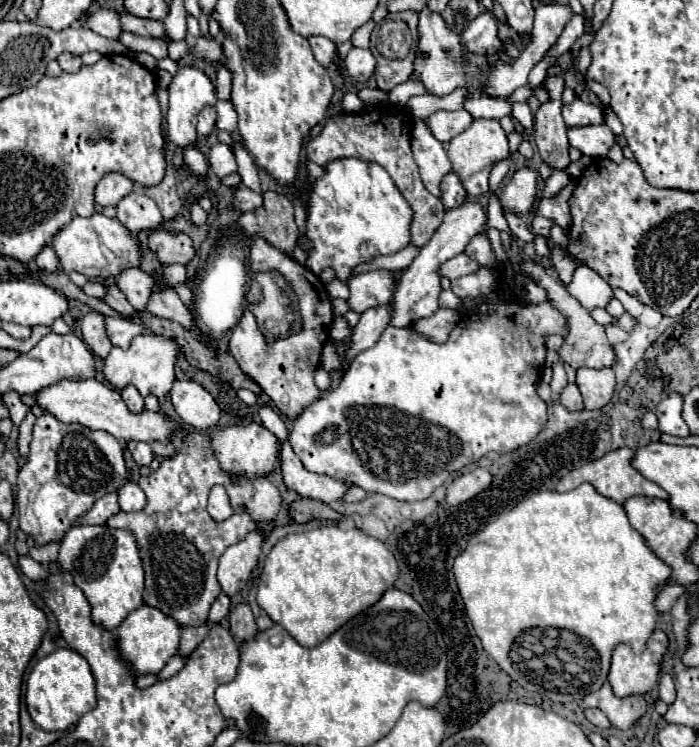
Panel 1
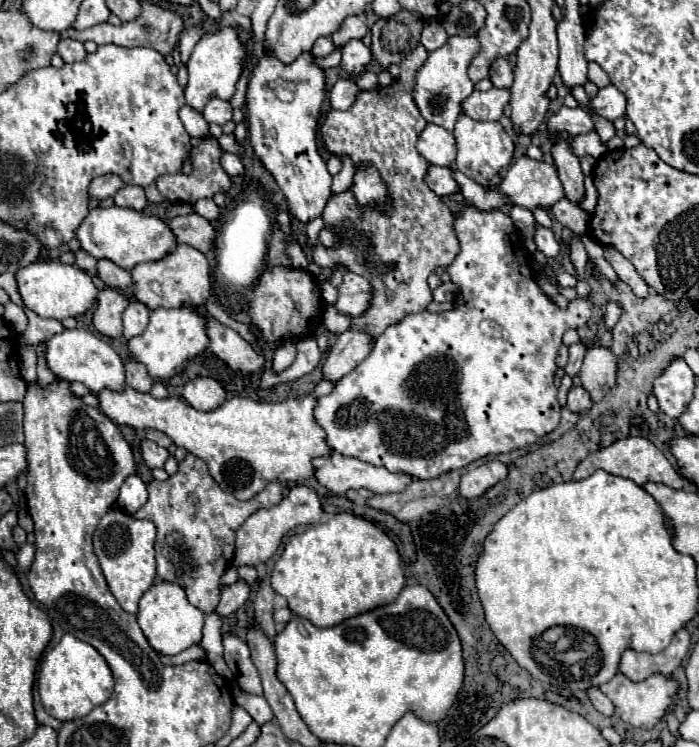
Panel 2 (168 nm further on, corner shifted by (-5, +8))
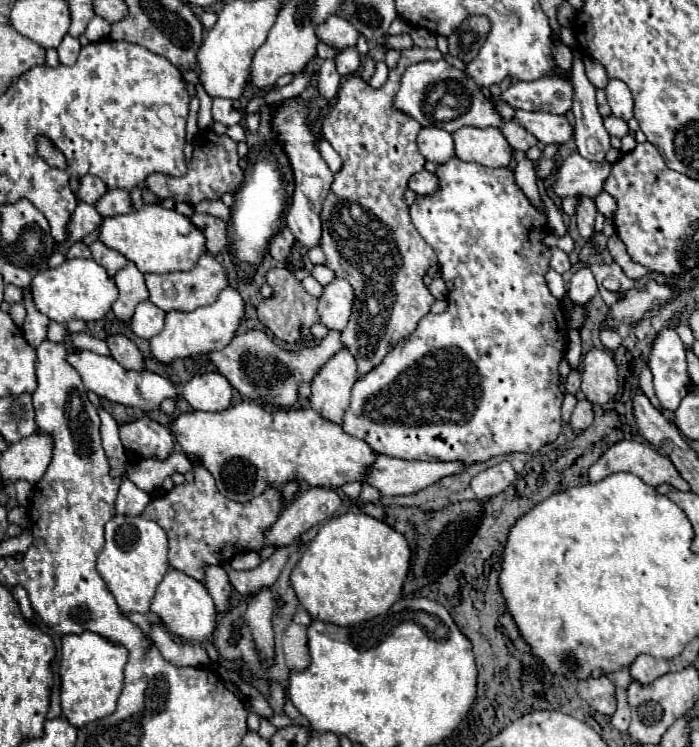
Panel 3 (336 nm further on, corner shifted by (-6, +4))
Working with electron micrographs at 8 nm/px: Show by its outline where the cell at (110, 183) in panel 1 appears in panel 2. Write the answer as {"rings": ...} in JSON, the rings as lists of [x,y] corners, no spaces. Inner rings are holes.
{"rings":[[[102,175],[102,177],[96,177],[92,183],[90,183],[90,195],[96,197],[96,199],[106,199],[106,197],[114,197],[126,183],[116,177],[116,175]]]}

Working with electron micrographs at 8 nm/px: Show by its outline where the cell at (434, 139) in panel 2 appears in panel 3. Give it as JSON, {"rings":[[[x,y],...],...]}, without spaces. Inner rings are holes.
{"rings":[[[423,127],[419,131],[417,145],[419,145],[421,155],[427,161],[433,161],[433,163],[445,163],[445,161],[449,161],[455,155],[453,137],[445,129]]]}

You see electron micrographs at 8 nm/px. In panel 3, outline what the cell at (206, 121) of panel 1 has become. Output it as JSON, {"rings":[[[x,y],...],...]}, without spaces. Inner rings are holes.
{"rings":[[[215,97],[213,99],[213,119],[223,123],[223,125],[237,125],[245,117],[245,109],[237,99],[223,99]]]}

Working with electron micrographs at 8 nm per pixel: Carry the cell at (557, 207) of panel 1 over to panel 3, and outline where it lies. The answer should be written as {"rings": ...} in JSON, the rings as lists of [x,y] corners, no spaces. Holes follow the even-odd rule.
{"rings":[[[605,191],[597,197],[595,205],[597,205],[597,209],[599,209],[607,219],[609,219],[609,217],[613,217],[613,215],[615,215],[615,211],[617,211],[617,201],[613,201],[613,197],[611,197],[609,193],[605,193]]]}

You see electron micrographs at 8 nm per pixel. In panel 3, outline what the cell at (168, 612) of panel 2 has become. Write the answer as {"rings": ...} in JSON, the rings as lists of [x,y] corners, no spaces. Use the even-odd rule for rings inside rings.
{"rings":[[[169,569],[169,573],[159,583],[157,593],[153,597],[153,603],[151,603],[151,611],[163,621],[163,627],[169,633],[183,637],[185,641],[201,643],[201,641],[209,639],[209,635],[213,635],[215,617],[217,617],[213,597],[209,595],[207,587],[201,581],[181,573],[177,569]]]}

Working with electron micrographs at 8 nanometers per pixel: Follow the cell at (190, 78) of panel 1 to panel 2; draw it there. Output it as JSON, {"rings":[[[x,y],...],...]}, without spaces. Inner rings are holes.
{"rings":[[[220,27],[216,33],[202,35],[202,39],[196,43],[186,67],[188,67],[188,83],[184,87],[184,99],[186,99],[188,107],[202,111],[204,105],[214,95],[220,95],[220,99],[230,99],[234,95],[236,81],[244,69],[244,49],[242,49],[236,29]]]}

